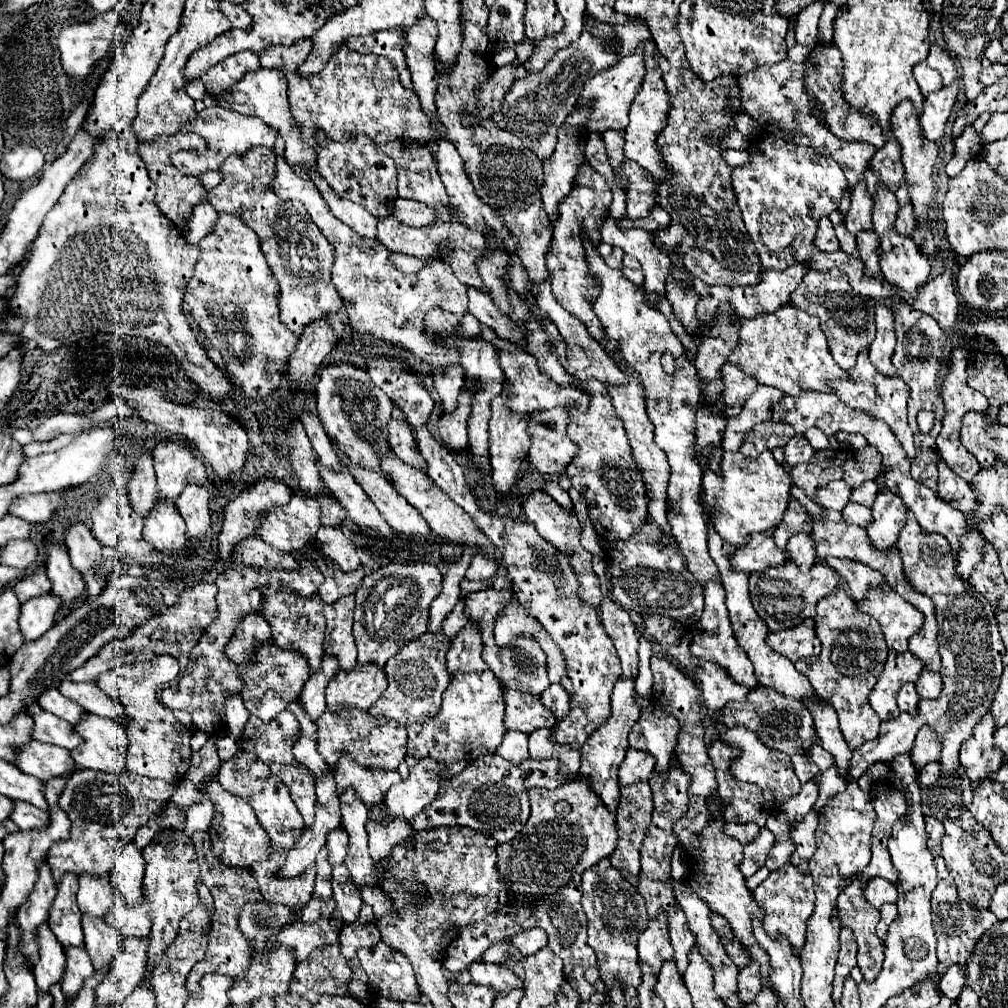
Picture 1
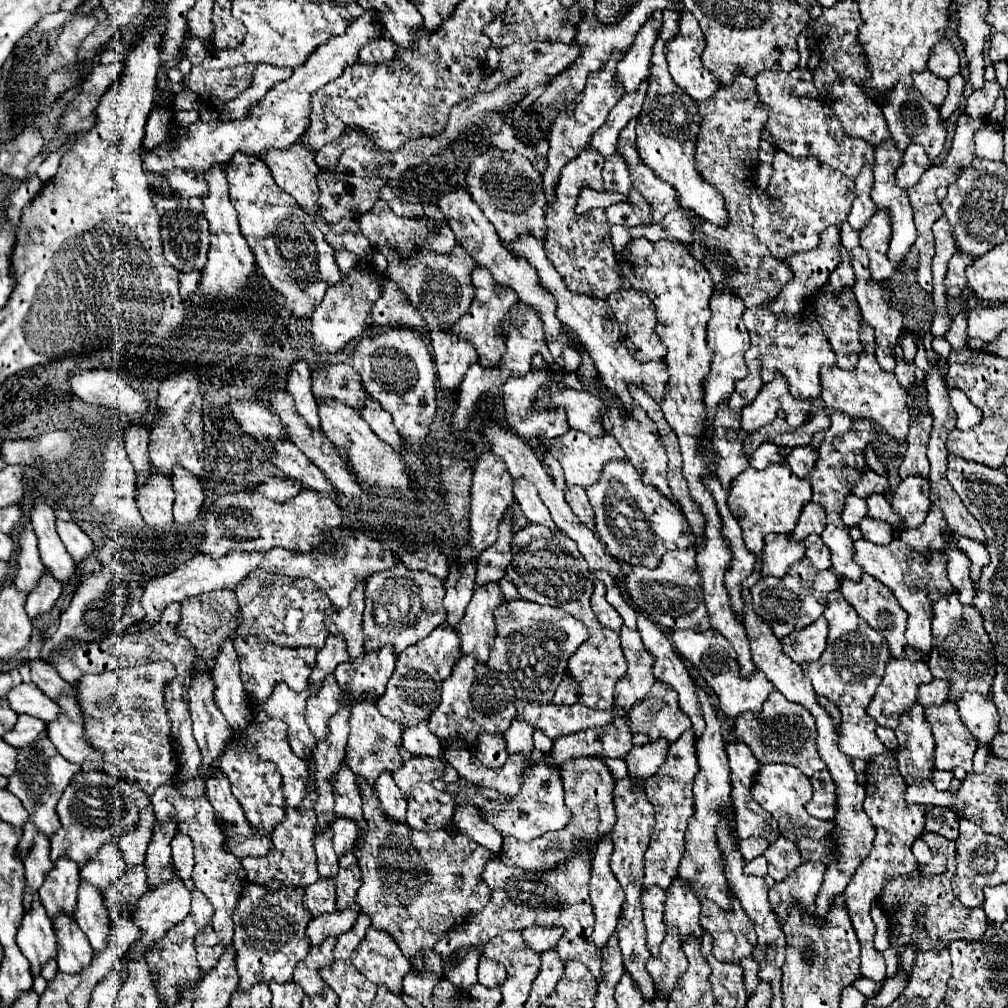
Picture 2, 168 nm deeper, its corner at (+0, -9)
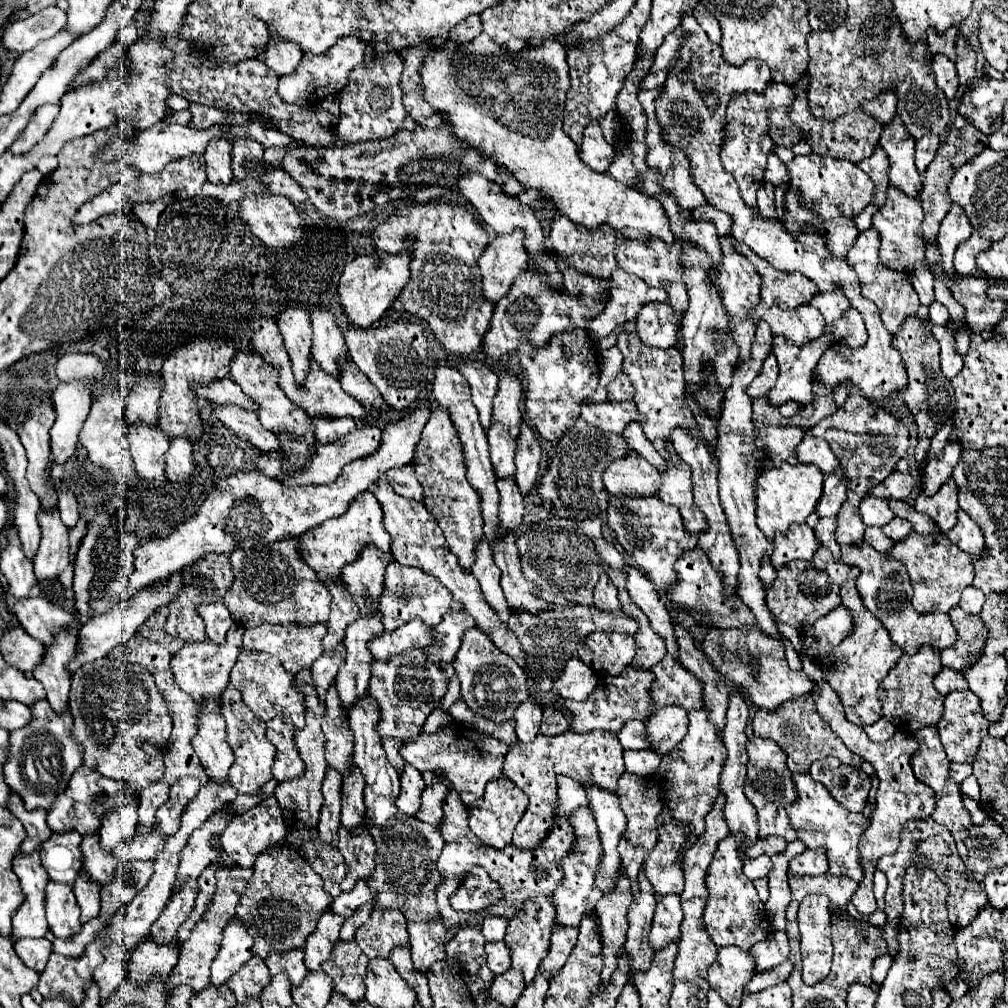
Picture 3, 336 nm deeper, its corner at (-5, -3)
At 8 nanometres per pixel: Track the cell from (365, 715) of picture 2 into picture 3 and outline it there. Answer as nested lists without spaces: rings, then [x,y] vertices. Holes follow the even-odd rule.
[[[419,648],[401,652],[389,662],[373,662],[369,696],[379,704],[379,722],[375,730],[379,736],[395,736],[401,742],[419,736],[423,722],[447,692],[447,678],[439,666],[427,662]]]

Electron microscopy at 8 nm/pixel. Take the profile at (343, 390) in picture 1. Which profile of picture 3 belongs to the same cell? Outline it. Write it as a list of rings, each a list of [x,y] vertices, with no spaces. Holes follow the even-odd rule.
[[[315,308],[311,312],[311,326],[313,326],[313,346],[311,356],[313,360],[333,378],[339,378],[339,362],[349,360],[347,344],[343,332],[335,326],[335,318],[325,308]]]

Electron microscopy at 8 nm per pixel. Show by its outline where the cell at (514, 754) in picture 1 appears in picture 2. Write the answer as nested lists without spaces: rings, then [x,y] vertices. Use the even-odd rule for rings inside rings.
[[[512,720],[510,728],[504,732],[506,744],[508,744],[508,752],[510,754],[530,754],[534,750],[532,746],[532,732],[534,728],[528,722],[522,720]]]

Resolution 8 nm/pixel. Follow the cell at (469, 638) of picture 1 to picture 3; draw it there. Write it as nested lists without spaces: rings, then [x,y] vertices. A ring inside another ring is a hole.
[[[481,540],[475,548],[475,554],[477,560],[471,568],[471,574],[477,578],[487,604],[491,604],[491,608],[495,608],[495,614],[505,622],[511,614],[511,608],[507,608],[507,600],[503,600],[503,590],[499,588],[499,568],[493,562],[491,546]]]

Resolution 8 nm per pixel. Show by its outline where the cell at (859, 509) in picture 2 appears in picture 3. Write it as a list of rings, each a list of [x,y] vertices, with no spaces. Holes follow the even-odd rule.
[[[865,496],[859,506],[859,514],[865,526],[883,526],[893,518],[893,512],[887,506],[887,500],[879,500],[875,496]]]

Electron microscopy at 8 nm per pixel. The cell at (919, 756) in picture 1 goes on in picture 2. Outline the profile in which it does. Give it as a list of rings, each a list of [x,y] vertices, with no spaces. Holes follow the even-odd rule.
[[[946,700],[940,706],[928,706],[924,714],[926,720],[932,724],[936,740],[936,770],[954,770],[956,766],[962,766],[966,772],[972,772],[972,758],[978,742],[960,720],[958,706]]]

